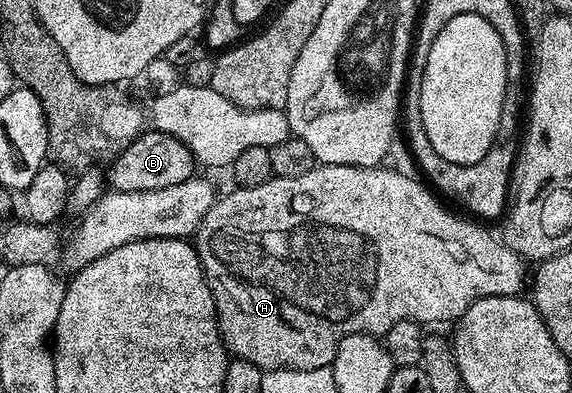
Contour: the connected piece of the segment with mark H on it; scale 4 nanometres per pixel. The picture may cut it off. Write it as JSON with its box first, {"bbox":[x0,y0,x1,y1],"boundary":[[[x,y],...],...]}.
{"bbox":[193,163,529,373],"boundary":[[[328,163],[315,166],[309,173],[301,173],[301,177],[284,179],[273,177],[261,185],[236,186],[235,191],[229,192],[228,195],[220,194],[209,209],[209,213],[205,213],[199,228],[195,230],[193,246],[207,275],[207,284],[211,286],[215,315],[219,318],[219,331],[223,334],[228,352],[245,361],[253,361],[253,365],[257,365],[265,373],[281,369],[321,369],[331,366],[341,341],[347,335],[364,334],[383,337],[389,329],[393,329],[393,325],[397,325],[397,321],[402,319],[412,319],[414,323],[420,325],[439,322],[450,324],[460,319],[465,309],[469,309],[469,305],[473,305],[473,301],[481,297],[522,296],[529,287],[529,267],[523,256],[518,255],[496,236],[495,240],[483,228],[486,226],[482,222],[464,217],[462,214],[454,215],[450,211],[452,210],[450,206],[442,207],[438,203],[440,200],[436,192],[430,186],[420,183],[407,175],[402,175],[399,171],[390,171],[387,165],[350,167]]]}

